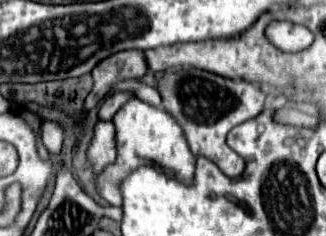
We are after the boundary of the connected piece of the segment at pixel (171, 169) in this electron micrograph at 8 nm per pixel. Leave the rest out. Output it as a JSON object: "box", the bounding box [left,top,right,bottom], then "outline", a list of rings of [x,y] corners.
{"box":[94,98,196,206],"outline":[[[132,98],[126,102],[111,120],[116,129],[116,160],[110,164],[110,168],[104,168],[104,172],[94,176],[94,186],[96,192],[112,206],[122,206],[122,196],[120,196],[120,180],[124,180],[132,170],[136,170],[138,160],[154,162],[158,168],[162,168],[164,174],[180,180],[182,184],[190,184],[194,176],[194,164],[196,158],[192,156],[184,134],[176,120],[168,116],[162,108],[154,108],[138,98]]]}

